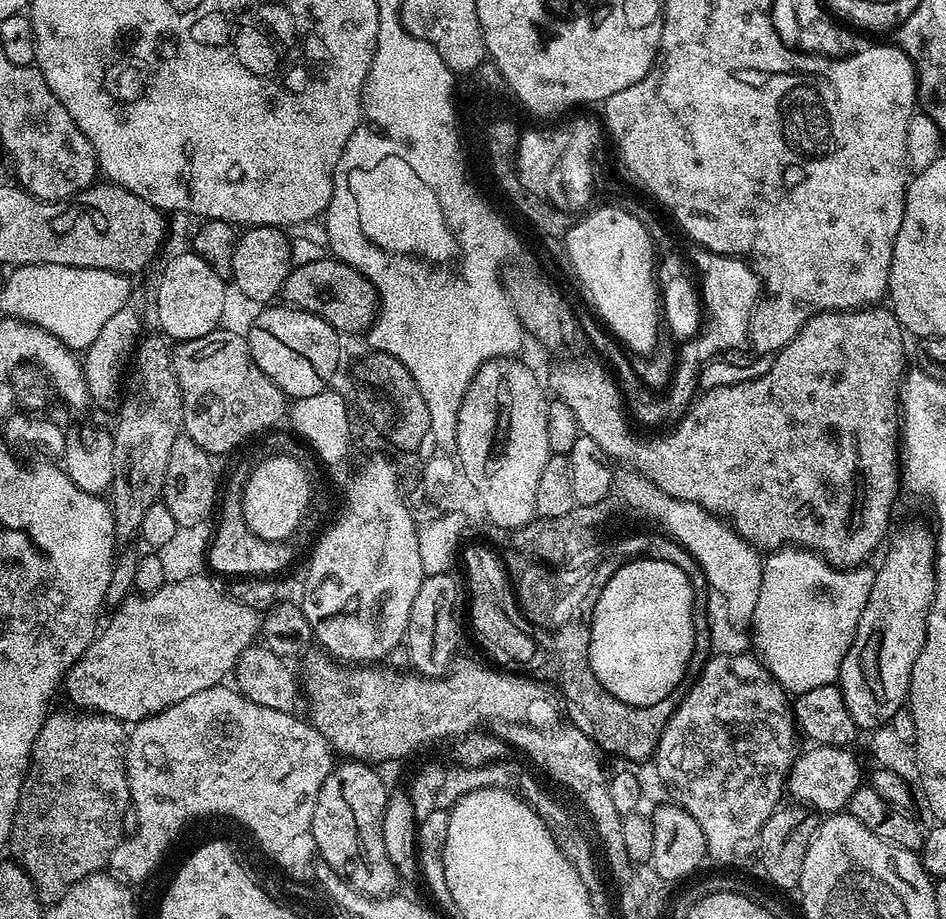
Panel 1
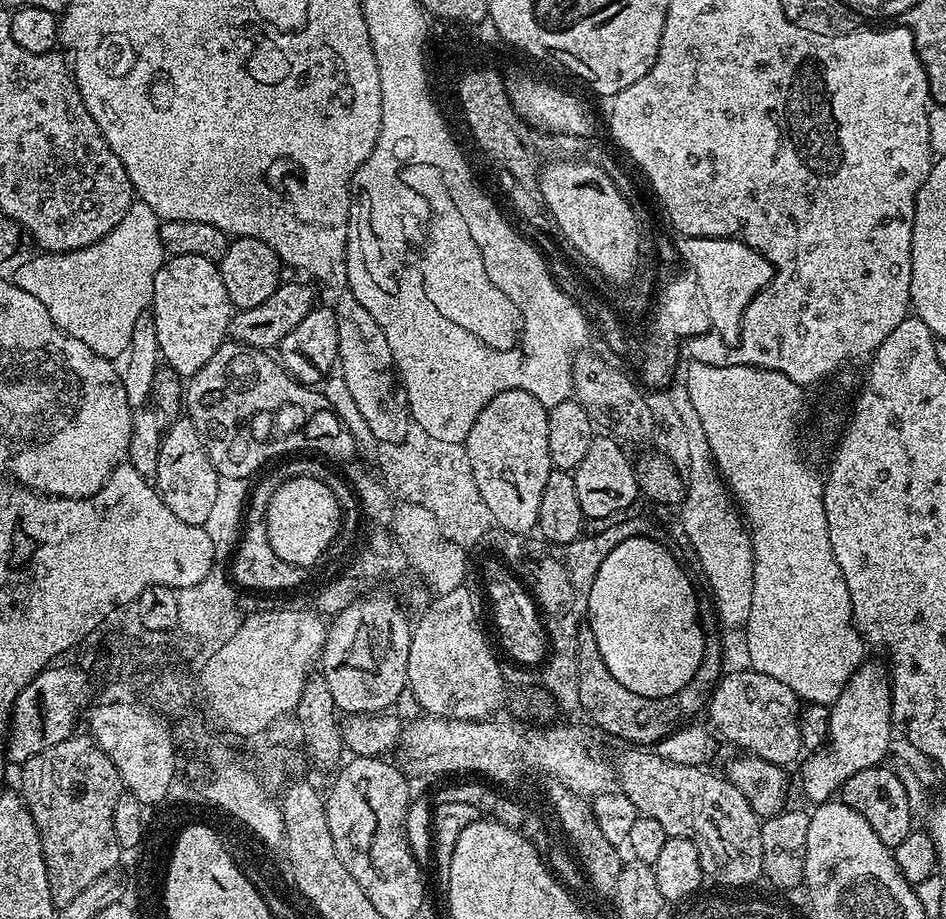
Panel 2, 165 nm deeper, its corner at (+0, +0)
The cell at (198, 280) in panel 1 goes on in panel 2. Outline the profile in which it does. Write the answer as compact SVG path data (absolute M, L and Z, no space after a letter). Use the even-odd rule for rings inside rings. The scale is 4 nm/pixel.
M197 256L165 259L154 278L150 309L157 326L163 363L180 378L190 378L202 370L210 358L214 358L214 350L218 350L218 346L229 335L234 315L226 286L222 286L222 274L217 261Z

